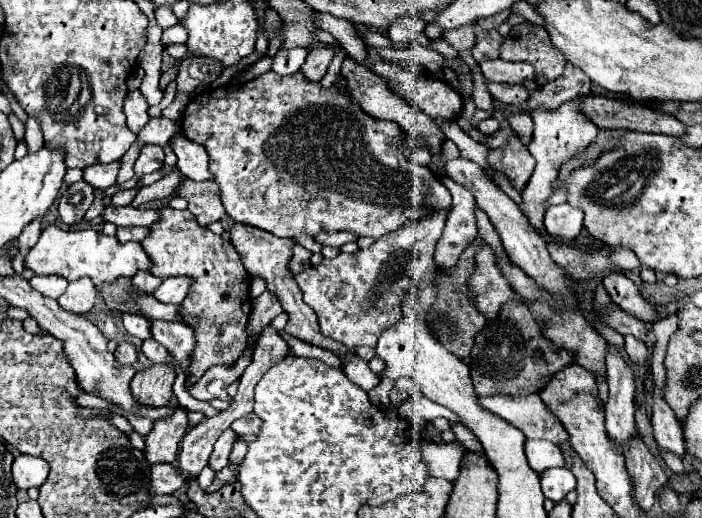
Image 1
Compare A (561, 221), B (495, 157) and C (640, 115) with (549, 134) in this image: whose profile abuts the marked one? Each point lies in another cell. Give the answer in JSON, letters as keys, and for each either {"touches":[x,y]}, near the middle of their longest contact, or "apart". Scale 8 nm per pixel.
{"A":{"touches":[542,220]},"B":{"touches":[533,169]},"C":{"touches":[587,115]}}

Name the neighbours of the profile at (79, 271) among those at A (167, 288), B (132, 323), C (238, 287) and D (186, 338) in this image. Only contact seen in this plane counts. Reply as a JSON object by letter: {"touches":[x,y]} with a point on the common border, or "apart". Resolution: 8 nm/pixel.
{"A":"apart","B":"apart","C":{"touches":[147,256]},"D":"apart"}

